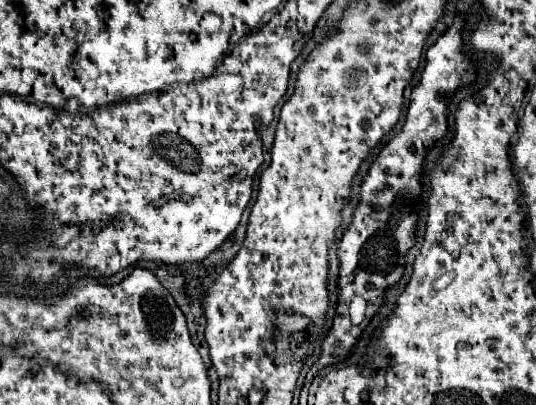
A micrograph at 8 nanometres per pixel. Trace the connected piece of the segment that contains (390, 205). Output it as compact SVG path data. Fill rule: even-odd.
M456 18L452 28L448 28L436 44L432 44L426 52L426 64L420 74L420 82L412 88L408 114L402 130L380 150L376 160L372 162L362 186L360 200L354 208L352 222L342 234L342 240L336 248L336 256L340 260L338 274L338 306L332 320L332 330L322 340L322 352L314 366L310 366L306 378L314 378L318 370L328 364L336 364L346 358L364 326L378 312L382 304L382 294L388 286L396 284L404 272L404 254L414 244L414 228L418 222L416 202L422 192L420 174L422 174L422 156L426 150L446 134L446 104L448 96L464 84L470 84L476 74L472 72L472 62L460 54L462 50L462 26L464 18ZM354 294L368 296L366 318L360 326L350 322L348 304Z

